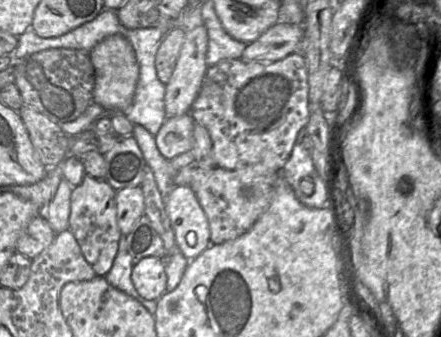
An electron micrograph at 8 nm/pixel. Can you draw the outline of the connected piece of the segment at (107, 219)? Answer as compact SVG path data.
M85 175L83 181L72 188L70 198L69 230L77 240L82 254L95 274L104 277L113 265L121 232L117 225L116 190L105 179Z

